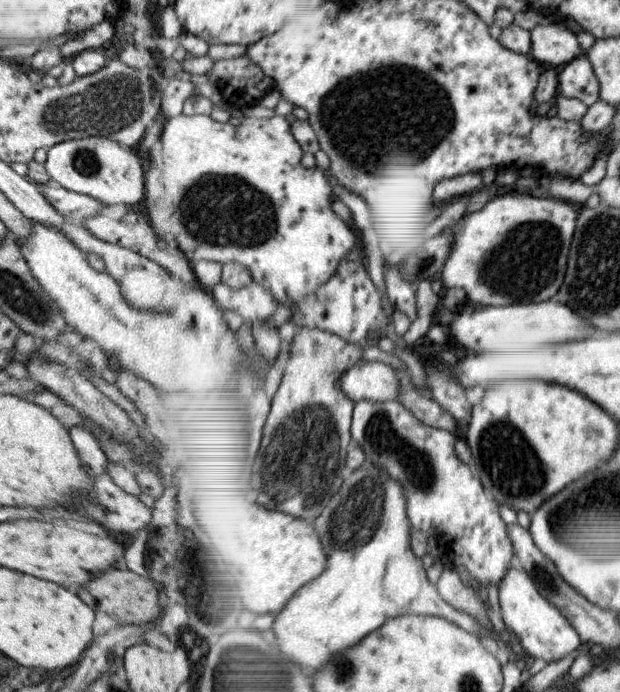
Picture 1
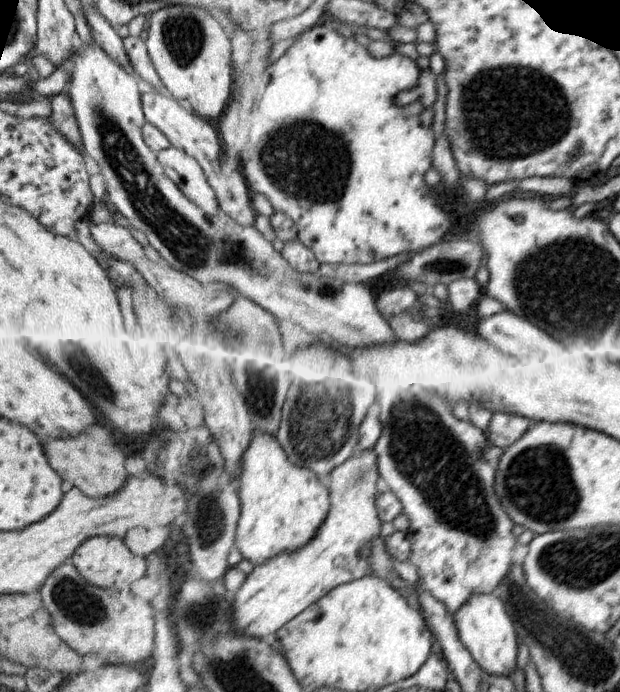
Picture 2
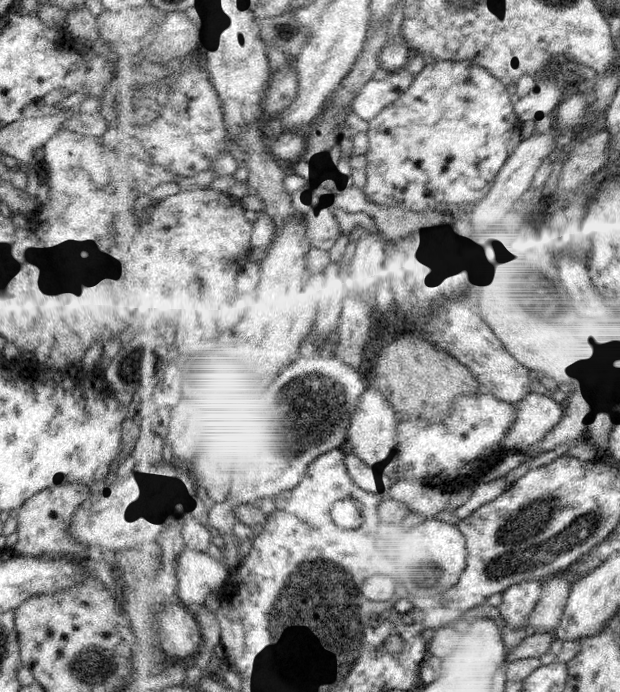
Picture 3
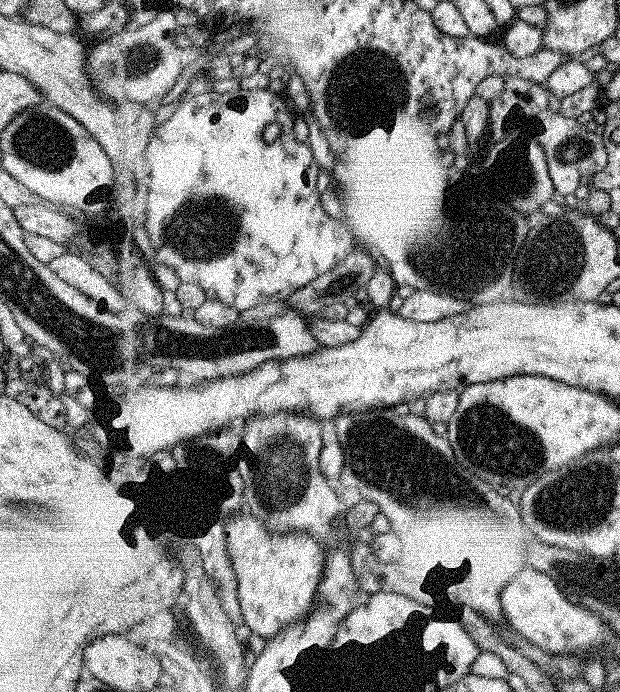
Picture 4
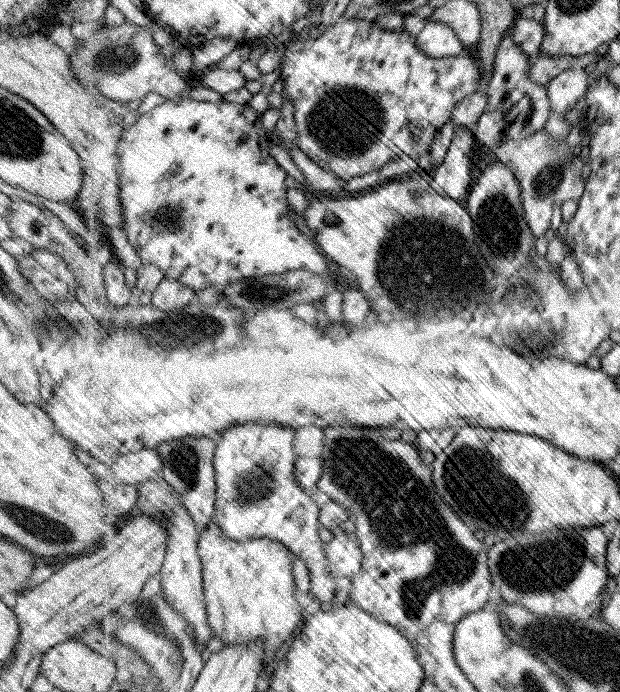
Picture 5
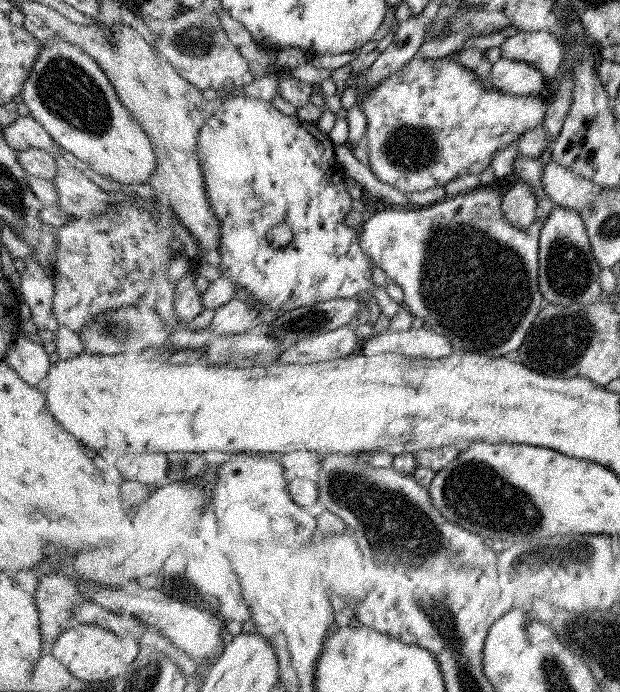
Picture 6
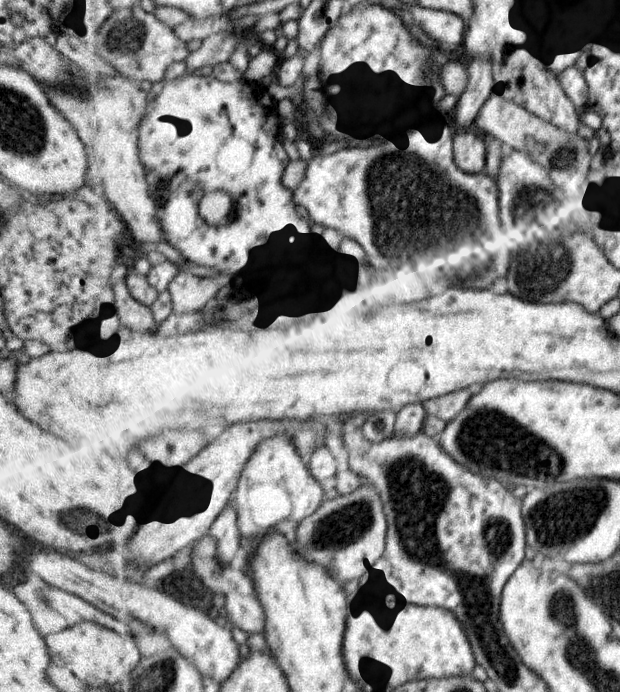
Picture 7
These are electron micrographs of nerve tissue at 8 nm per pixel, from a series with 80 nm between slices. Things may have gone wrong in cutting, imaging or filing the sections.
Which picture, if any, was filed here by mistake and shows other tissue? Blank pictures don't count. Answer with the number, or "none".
3

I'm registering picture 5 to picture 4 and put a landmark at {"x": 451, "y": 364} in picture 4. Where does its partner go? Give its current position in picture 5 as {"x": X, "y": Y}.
{"x": 444, "y": 398}

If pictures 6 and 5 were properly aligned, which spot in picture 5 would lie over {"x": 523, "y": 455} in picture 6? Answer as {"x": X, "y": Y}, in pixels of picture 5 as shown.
{"x": 520, "y": 445}

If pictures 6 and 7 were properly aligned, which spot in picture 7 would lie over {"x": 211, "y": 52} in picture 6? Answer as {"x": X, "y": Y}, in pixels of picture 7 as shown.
{"x": 141, "y": 43}

